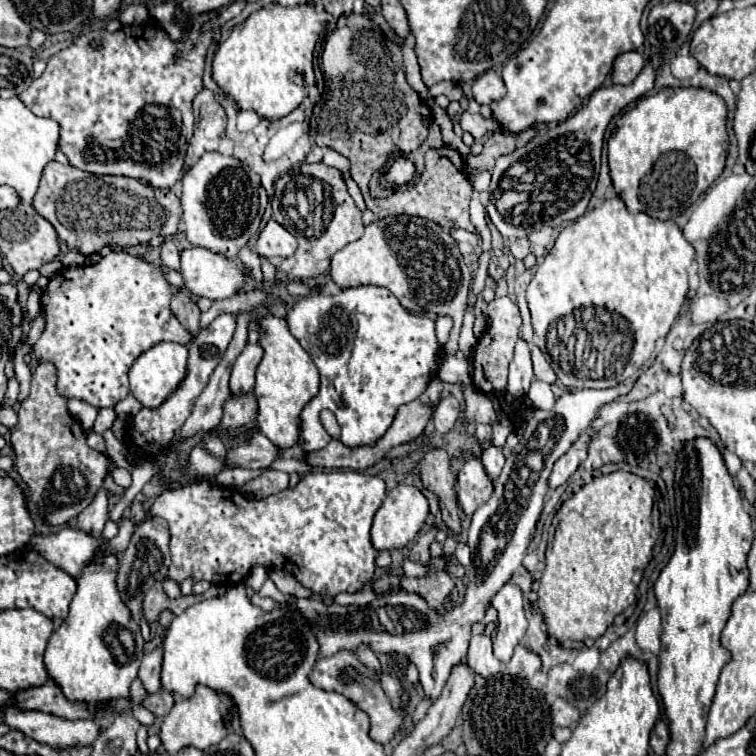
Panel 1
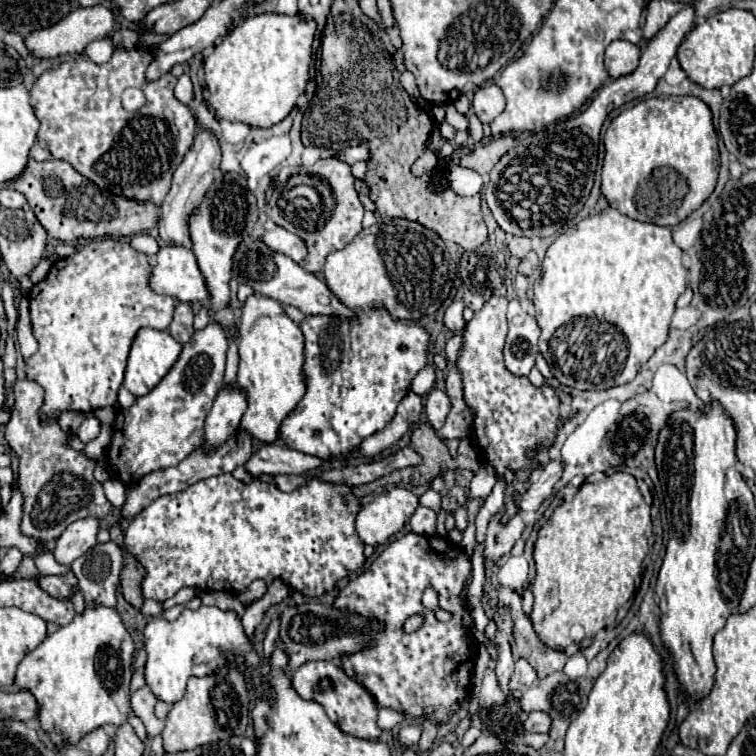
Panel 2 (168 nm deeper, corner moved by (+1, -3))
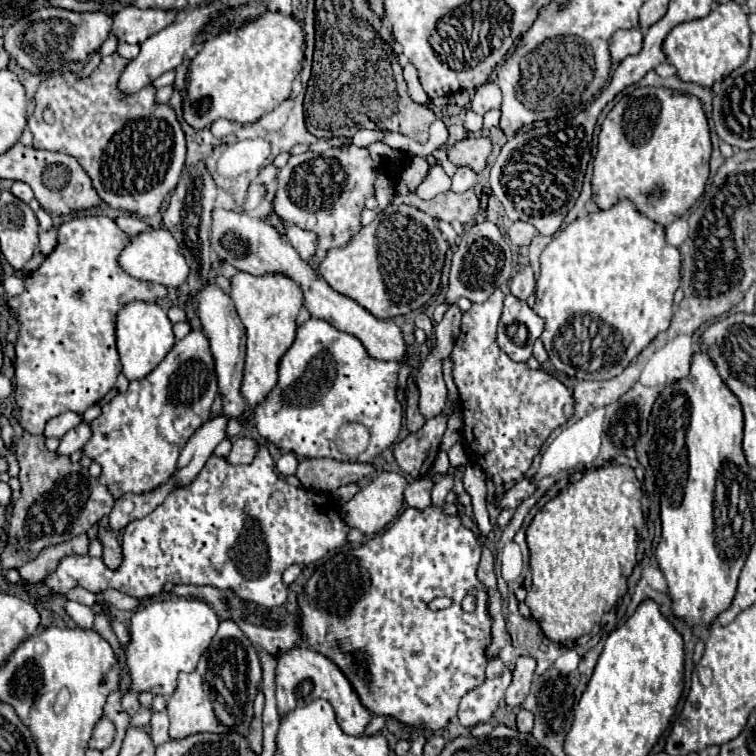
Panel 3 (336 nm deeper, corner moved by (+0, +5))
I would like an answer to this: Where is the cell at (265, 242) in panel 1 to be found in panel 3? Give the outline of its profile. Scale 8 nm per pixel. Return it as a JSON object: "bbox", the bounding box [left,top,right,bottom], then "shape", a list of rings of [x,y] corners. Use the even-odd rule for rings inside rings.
{"bbox":[286,223,318,261],"shape":[[[288,223],[288,225],[286,225],[286,239],[290,241],[290,245],[298,251],[298,255],[300,255],[304,261],[308,261],[308,259],[314,257],[318,237],[316,237],[312,231],[306,231],[306,229],[296,227],[294,223]]]}

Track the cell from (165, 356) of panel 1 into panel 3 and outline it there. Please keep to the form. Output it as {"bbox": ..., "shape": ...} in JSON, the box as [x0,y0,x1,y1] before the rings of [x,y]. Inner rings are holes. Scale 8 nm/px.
{"bbox":[116,301,174,379],"shape":[[[130,301],[120,307],[116,315],[116,347],[120,355],[122,373],[132,379],[146,377],[172,349],[174,345],[174,333],[172,323],[166,317],[164,309],[158,303],[146,303],[146,301]]]}

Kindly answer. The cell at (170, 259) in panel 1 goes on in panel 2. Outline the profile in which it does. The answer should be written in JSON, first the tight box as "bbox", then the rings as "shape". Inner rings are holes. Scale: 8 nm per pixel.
{"bbox":[129,233,161,259],"shape":[[[139,233],[139,235],[135,235],[135,237],[131,237],[131,241],[129,241],[137,251],[141,251],[141,253],[145,253],[149,259],[153,259],[155,255],[157,255],[157,251],[161,249],[159,247],[159,243],[151,237],[151,235],[147,235],[147,233]]]}

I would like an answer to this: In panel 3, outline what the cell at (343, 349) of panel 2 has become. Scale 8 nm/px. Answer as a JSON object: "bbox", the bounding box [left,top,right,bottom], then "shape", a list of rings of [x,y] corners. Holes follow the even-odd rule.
{"bbox":[254,319,402,463],"shape":[[[308,319],[304,325],[298,327],[296,339],[292,347],[282,355],[278,363],[278,383],[266,395],[262,403],[254,409],[254,423],[262,439],[274,443],[284,453],[296,453],[300,457],[330,457],[338,461],[358,461],[358,463],[372,463],[384,449],[388,449],[400,433],[402,427],[402,407],[396,401],[396,381],[398,381],[400,363],[392,361],[378,361],[372,359],[364,345],[350,333],[340,333],[336,327],[322,319]],[[358,421],[368,427],[370,431],[370,445],[364,453],[350,459],[342,455],[334,445],[334,435],[340,425]]]}

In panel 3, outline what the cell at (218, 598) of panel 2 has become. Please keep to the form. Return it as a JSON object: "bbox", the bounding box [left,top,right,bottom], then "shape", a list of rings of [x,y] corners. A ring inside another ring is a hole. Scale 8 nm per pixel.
{"bbox":[168,623,262,739],"shape":[[[222,623],[212,637],[198,669],[178,675],[178,687],[168,701],[170,737],[182,739],[194,733],[240,733],[246,735],[254,717],[252,705],[262,681],[262,667],[250,639],[236,623]]]}

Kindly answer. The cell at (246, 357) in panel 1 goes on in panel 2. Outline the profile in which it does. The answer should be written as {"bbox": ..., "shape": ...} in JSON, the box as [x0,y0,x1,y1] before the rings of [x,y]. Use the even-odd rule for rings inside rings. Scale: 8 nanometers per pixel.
{"bbox":[205,383,247,443],"shape":[[[237,383],[223,385],[205,421],[205,443],[223,443],[231,431],[239,429],[245,411],[247,393]]]}

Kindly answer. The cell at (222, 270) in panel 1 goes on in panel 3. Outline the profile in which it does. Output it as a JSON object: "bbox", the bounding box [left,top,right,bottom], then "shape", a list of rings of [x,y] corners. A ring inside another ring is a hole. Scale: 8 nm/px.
{"bbox":[118,229,188,287],"shape":[[[150,229],[130,237],[128,245],[118,255],[118,263],[128,275],[142,281],[160,283],[164,287],[180,287],[188,277],[186,259],[184,255],[180,255],[180,247],[176,247],[176,239],[168,235],[168,229]]]}

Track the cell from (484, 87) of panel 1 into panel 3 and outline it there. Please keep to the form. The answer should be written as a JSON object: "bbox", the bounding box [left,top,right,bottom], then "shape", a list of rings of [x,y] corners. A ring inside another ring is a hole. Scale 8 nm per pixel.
{"bbox":[470,83,502,115],"shape":[[[484,83],[476,89],[472,101],[470,101],[470,109],[478,115],[484,115],[490,109],[498,109],[502,103],[502,91],[496,83]]]}

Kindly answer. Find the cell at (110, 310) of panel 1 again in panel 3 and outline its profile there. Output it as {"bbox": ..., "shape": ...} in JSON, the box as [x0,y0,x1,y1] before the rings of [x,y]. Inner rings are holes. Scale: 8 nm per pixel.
{"bbox":[8,215,166,435],"shape":[[[80,215],[80,217],[74,217],[74,219],[70,219],[70,221],[66,221],[66,223],[62,223],[58,227],[58,245],[42,261],[42,265],[24,279],[24,283],[26,283],[24,293],[18,295],[18,297],[10,297],[8,299],[8,309],[12,309],[16,313],[16,319],[18,319],[18,325],[20,325],[18,339],[16,339],[16,345],[14,345],[14,349],[16,349],[16,359],[14,359],[16,387],[14,387],[14,395],[16,395],[16,405],[20,409],[20,425],[22,425],[22,429],[26,429],[32,435],[40,435],[44,431],[44,425],[52,417],[58,417],[64,411],[74,411],[74,413],[82,415],[90,405],[98,403],[114,387],[116,377],[122,371],[120,361],[118,361],[118,351],[116,351],[116,337],[114,337],[116,327],[112,327],[112,319],[116,319],[116,311],[120,309],[120,303],[128,303],[128,299],[152,299],[152,301],[156,301],[156,299],[166,297],[166,287],[164,285],[140,281],[140,279],[134,279],[128,273],[120,271],[120,265],[116,263],[116,255],[120,253],[120,247],[124,247],[124,243],[128,243],[128,235],[110,217],[104,217],[104,215]]]}

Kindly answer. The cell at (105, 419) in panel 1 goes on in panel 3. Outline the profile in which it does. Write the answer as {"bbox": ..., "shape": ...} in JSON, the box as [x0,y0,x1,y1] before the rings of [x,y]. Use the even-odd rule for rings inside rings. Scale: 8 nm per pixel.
{"bbox":[56,421,90,455],"shape":[[[82,421],[78,427],[70,429],[70,431],[60,439],[60,445],[58,445],[56,453],[60,453],[60,455],[72,455],[72,453],[80,451],[80,449],[84,447],[84,443],[88,441],[88,435],[90,435],[88,425]]]}

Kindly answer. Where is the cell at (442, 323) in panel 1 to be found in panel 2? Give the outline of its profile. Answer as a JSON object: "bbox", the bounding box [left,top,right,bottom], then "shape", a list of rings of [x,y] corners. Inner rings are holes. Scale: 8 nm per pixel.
{"bbox":[411,365,435,397],"shape":[[[427,365],[419,375],[415,375],[415,379],[411,381],[411,391],[425,397],[435,383],[435,369],[431,365]]]}

